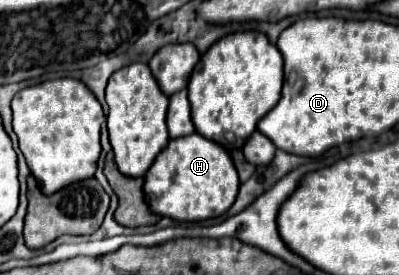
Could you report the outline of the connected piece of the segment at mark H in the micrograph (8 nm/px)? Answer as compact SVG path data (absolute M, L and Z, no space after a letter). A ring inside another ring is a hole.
M191 133L191 137L171 139L163 153L155 157L151 169L145 173L143 191L153 213L177 221L203 221L223 215L233 205L239 191L239 177L227 149L199 133Z

